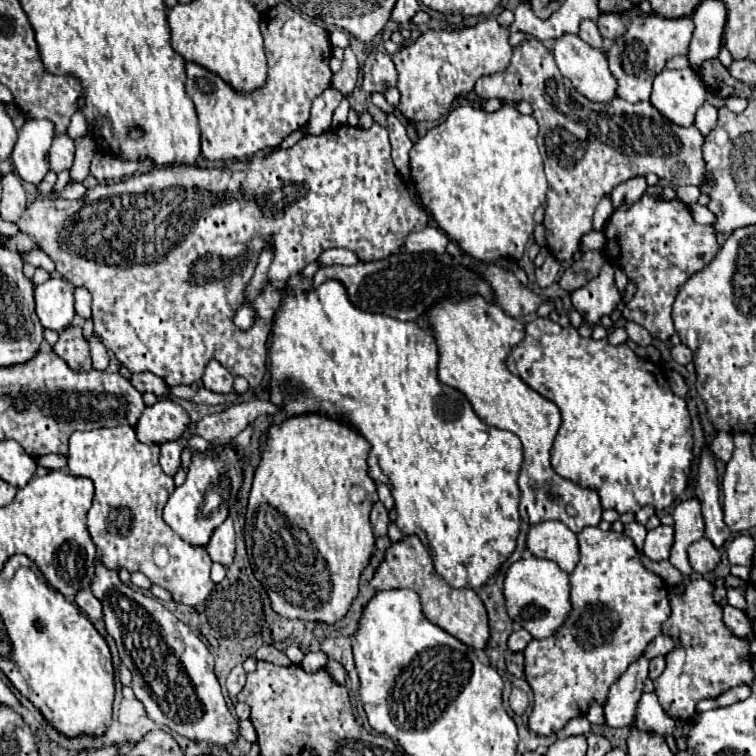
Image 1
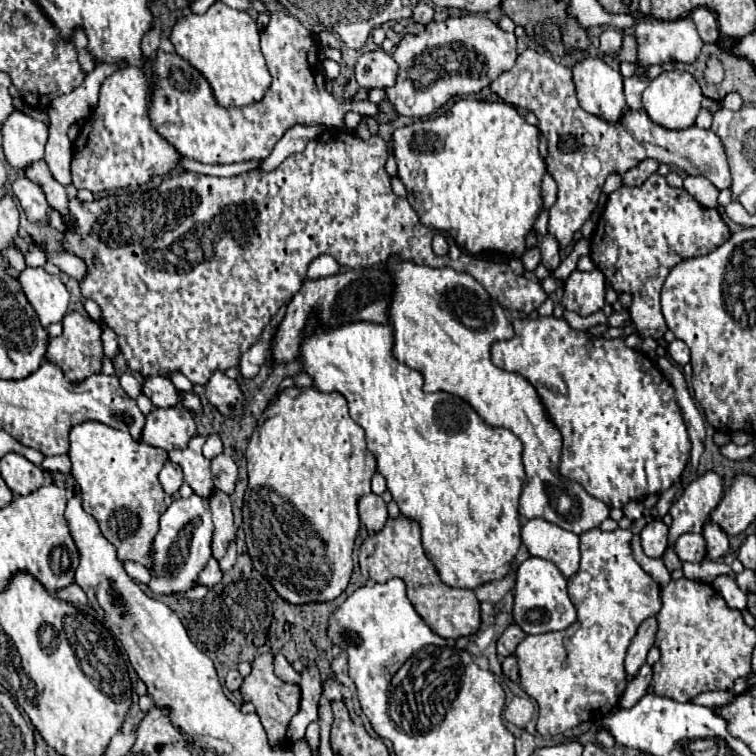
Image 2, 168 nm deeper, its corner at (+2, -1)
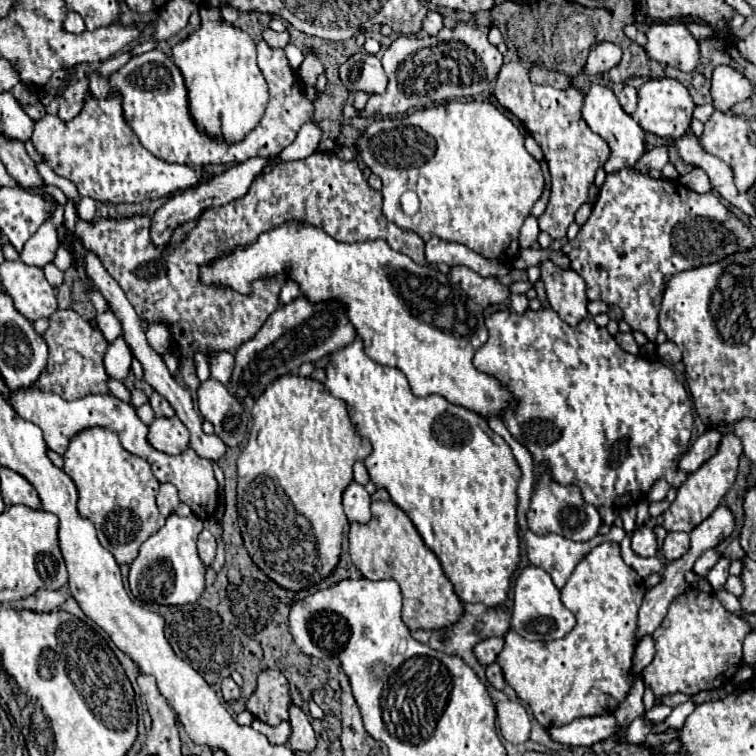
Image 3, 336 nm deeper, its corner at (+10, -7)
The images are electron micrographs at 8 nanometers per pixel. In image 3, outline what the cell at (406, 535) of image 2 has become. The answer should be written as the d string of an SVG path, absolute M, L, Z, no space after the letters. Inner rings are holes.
M373 502L371 504L373 518L369 524L351 524L349 530L349 552L353 564L359 568L363 578L367 580L383 580L391 578L401 586L403 592L403 622L409 626L409 630L435 630L435 628L447 628L459 622L463 616L463 602L457 598L451 582L447 580L441 562L437 556L423 544L417 528L407 518L407 514L397 508L393 502Z

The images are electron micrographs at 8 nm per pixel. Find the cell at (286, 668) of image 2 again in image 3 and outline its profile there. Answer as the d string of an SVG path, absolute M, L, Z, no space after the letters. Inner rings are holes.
M289 706L289 722L291 722L291 738L289 746L293 752L313 752L315 750L315 732L305 716L305 712L299 706Z

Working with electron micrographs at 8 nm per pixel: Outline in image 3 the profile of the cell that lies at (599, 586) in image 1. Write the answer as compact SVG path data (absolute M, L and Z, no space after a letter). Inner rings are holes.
M603 542L575 566L571 578L561 588L561 602L577 620L575 628L567 636L551 642L529 642L513 630L505 634L505 648L497 656L497 664L503 668L507 684L525 704L529 704L535 720L543 728L549 728L549 724L569 724L583 716L603 716L617 710L633 682L631 660L635 652L635 624L645 592L647 586L643 578L623 562L619 544Z

